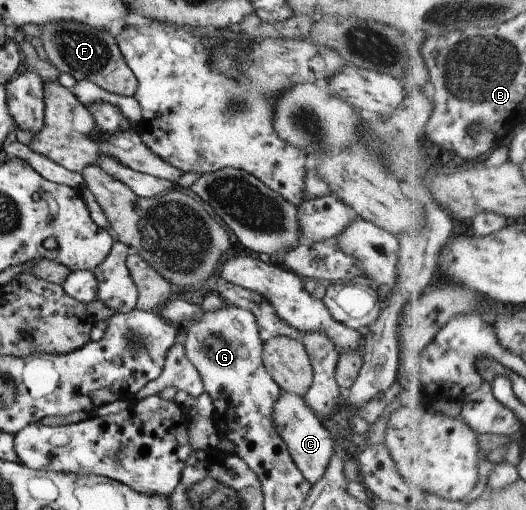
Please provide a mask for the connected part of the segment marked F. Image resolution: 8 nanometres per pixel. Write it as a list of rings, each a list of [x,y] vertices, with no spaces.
[[[50,22],[39,26],[40,40],[46,59],[54,68],[58,68],[60,75],[70,74],[76,80],[87,79],[107,92],[126,97],[134,97],[138,90],[138,80],[124,61],[114,36],[86,24],[78,22]]]

